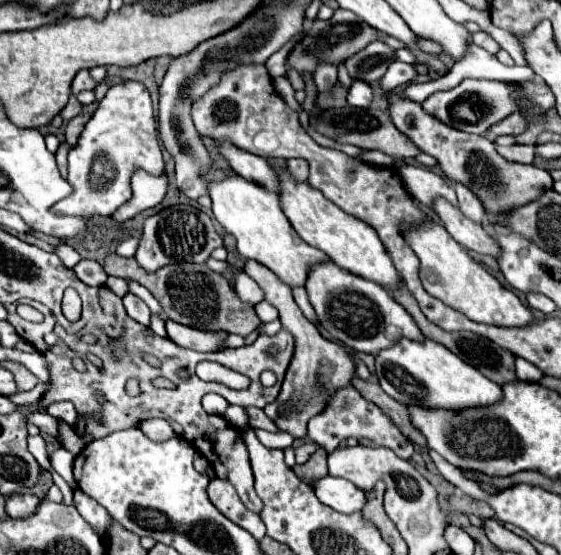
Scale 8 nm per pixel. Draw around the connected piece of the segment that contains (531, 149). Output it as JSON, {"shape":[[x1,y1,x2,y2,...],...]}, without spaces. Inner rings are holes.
{"shape":[[511,144,511,146,497,146,497,152,511,160,511,162,521,162,525,164,527,160,533,160,535,156,535,146,527,146,527,144]]}

